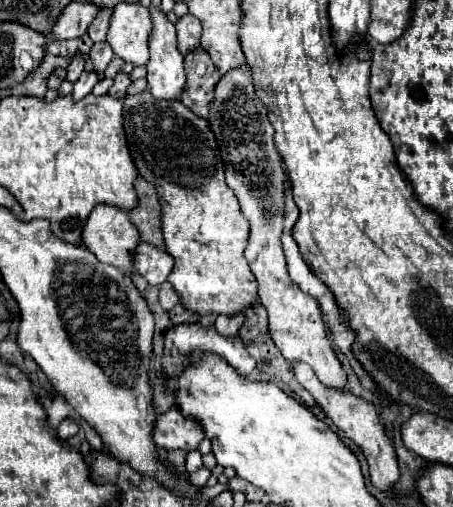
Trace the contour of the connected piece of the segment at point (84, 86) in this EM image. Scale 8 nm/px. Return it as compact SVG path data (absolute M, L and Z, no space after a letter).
M82 72L82 76L78 78L78 82L74 82L74 100L82 100L86 94L90 94L90 90L94 88L94 84L98 82L96 72Z

